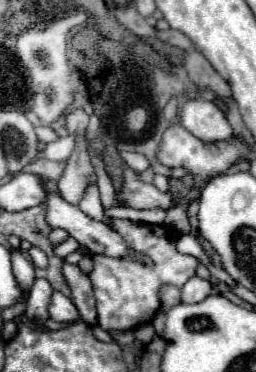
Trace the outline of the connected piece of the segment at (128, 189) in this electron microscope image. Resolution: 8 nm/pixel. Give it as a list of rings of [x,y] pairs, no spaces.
[[[125,170],[125,182],[121,188],[121,194],[117,196],[119,202],[131,208],[141,208],[141,210],[171,210],[175,206],[175,196],[171,192],[161,192],[153,184],[145,184],[137,178],[133,170]]]

